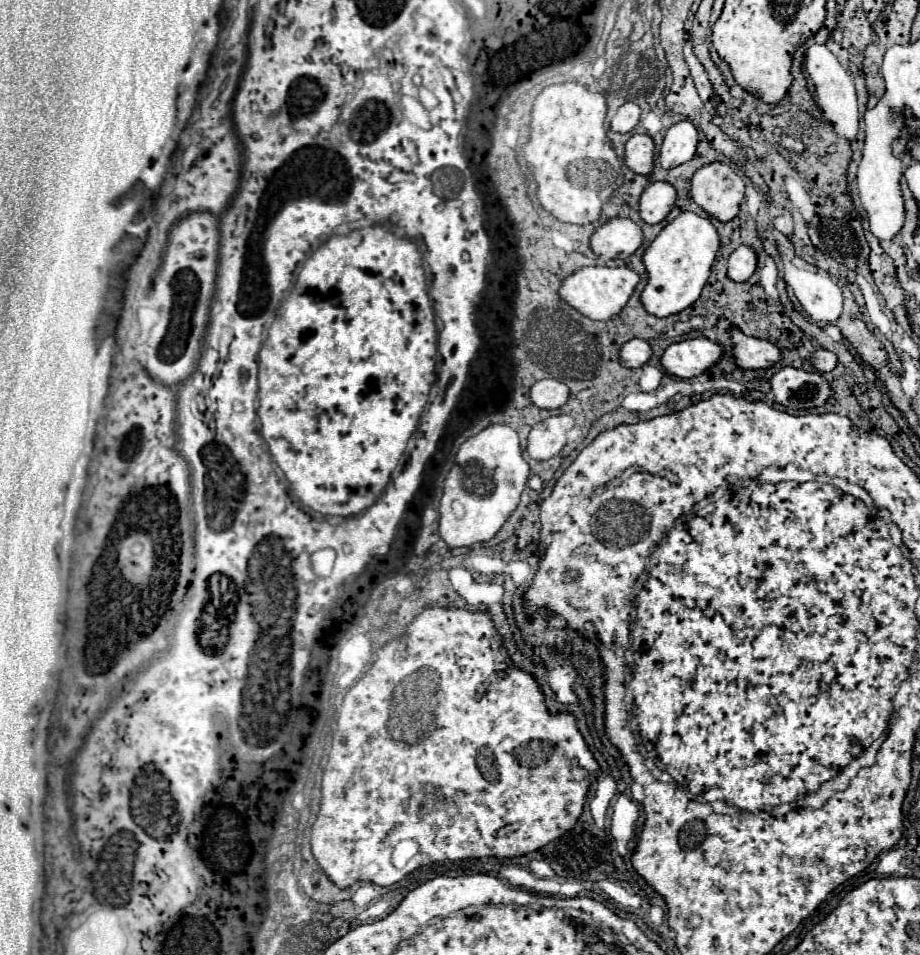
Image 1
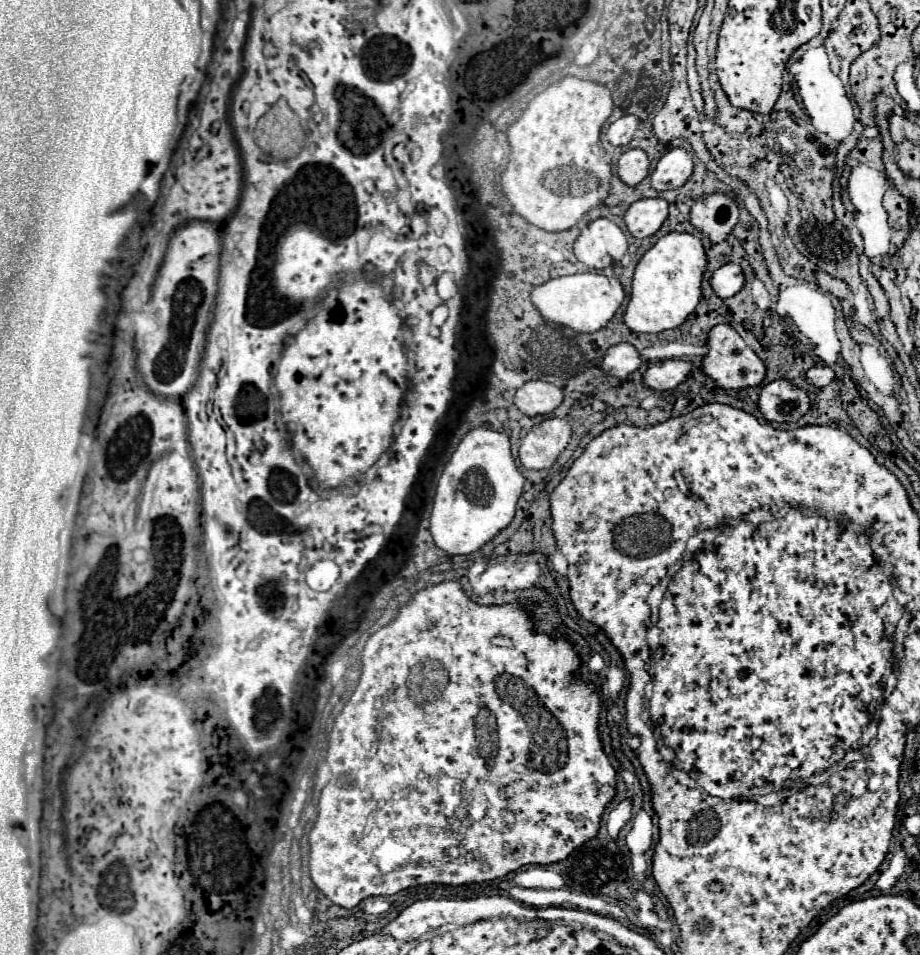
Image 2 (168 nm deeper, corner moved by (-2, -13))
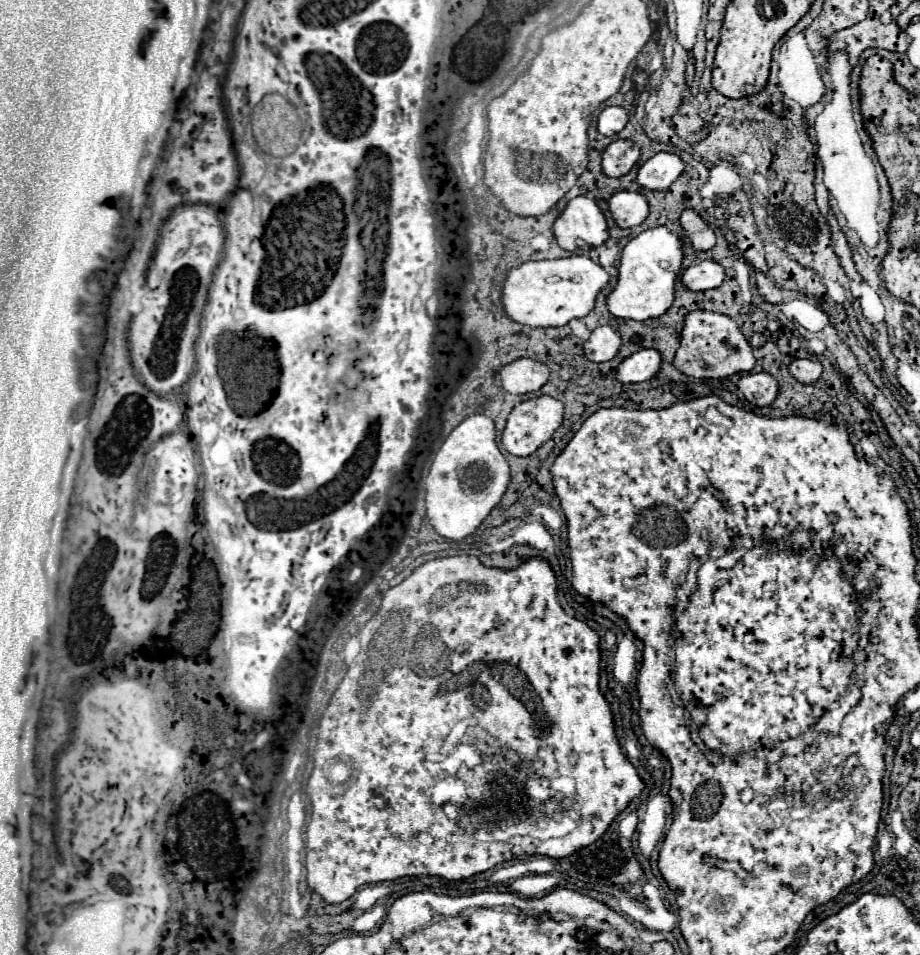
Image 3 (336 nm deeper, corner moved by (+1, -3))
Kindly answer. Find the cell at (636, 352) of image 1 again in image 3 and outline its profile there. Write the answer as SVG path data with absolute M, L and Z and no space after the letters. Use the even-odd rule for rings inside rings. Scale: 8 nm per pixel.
M602 325L590 331L588 341L584 343L584 355L596 363L610 361L618 353L620 345L622 345L620 335L612 327Z

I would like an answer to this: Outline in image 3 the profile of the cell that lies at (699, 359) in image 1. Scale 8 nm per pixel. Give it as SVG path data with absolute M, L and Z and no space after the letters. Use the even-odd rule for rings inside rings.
M640 349L626 357L616 367L616 379L620 383L640 383L652 379L660 369L660 353L656 349Z

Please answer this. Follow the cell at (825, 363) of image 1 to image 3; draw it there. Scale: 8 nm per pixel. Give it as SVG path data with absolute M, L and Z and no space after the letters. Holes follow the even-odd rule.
M794 359L790 363L788 371L796 381L800 381L804 385L812 385L812 383L816 383L820 379L822 365L816 359Z

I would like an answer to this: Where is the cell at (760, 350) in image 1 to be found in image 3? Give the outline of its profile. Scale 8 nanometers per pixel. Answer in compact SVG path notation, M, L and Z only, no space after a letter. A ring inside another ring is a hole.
M692 311L684 317L684 327L680 333L680 347L674 357L674 365L688 377L696 379L722 379L734 373L750 371L756 359L752 347L742 335L736 321L714 311Z

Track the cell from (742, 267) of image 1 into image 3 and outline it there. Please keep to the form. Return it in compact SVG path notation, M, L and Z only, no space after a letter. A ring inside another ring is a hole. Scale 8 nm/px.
M710 259L700 261L696 265L690 265L684 269L680 277L682 285L690 291L708 291L714 287L720 287L724 281L724 267L720 263L714 263Z

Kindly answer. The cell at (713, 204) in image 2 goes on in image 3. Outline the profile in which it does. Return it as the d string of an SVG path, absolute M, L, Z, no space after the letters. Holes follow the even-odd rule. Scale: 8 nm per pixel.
M694 209L682 211L680 225L682 225L684 233L688 235L692 247L696 251L710 251L714 247L714 243L716 243L714 231L710 229L710 225Z

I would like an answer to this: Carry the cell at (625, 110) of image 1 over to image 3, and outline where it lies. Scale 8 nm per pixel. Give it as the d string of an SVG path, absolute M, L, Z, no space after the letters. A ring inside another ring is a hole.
M606 107L598 115L598 133L606 137L614 137L628 123L628 113L624 107Z

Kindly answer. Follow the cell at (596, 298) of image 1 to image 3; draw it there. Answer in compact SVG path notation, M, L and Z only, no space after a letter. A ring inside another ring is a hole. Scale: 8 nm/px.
M570 255L566 259L526 261L506 273L502 285L502 307L506 315L528 327L562 327L570 319L586 317L594 309L596 295L610 281L610 275L586 255Z

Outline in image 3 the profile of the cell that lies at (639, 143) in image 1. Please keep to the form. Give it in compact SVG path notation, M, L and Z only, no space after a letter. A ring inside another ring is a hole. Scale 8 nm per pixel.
M616 139L602 151L602 173L608 177L626 175L640 159L640 147L632 141Z

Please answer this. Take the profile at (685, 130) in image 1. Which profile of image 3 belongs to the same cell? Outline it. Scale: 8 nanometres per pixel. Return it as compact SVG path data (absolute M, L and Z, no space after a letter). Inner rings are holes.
M658 153L648 159L640 169L636 181L650 191L664 191L668 189L678 175L684 171L684 163L674 153Z

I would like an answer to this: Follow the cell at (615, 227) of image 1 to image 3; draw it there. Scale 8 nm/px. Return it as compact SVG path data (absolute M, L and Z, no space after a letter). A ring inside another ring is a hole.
M582 195L568 201L564 211L554 221L552 231L558 245L572 253L580 245L598 247L608 239L606 219L600 207Z

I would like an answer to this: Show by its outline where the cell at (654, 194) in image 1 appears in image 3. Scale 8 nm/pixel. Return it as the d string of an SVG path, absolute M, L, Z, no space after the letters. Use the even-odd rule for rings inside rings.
M618 191L610 197L608 209L620 229L632 229L648 217L648 201L642 193Z

